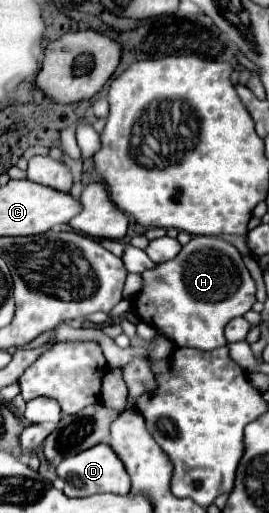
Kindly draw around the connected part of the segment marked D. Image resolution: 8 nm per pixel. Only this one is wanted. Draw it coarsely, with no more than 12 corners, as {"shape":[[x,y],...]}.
{"shape":[[106,443],[56,467],[68,497],[132,487],[124,463]]}

